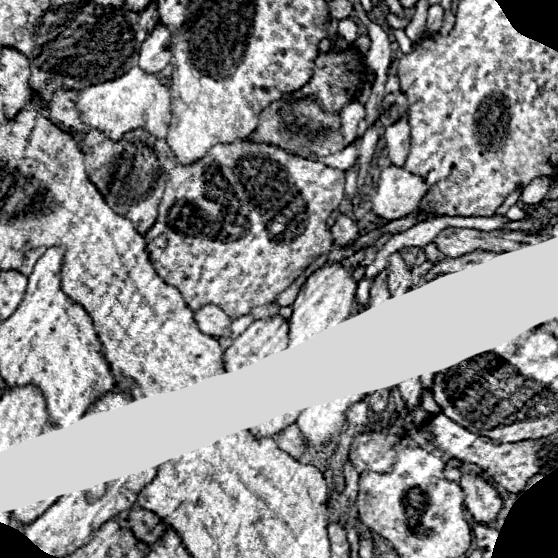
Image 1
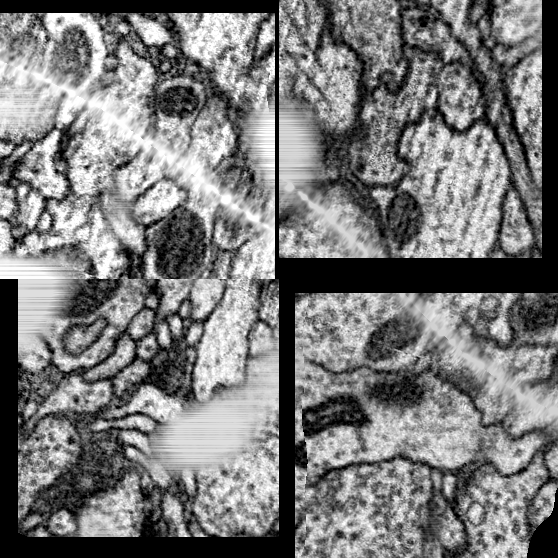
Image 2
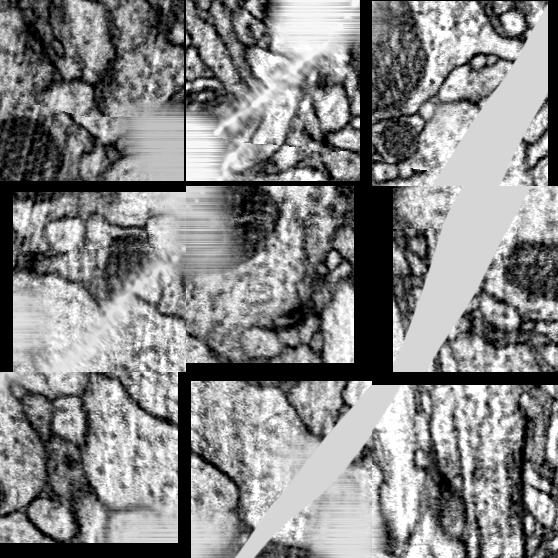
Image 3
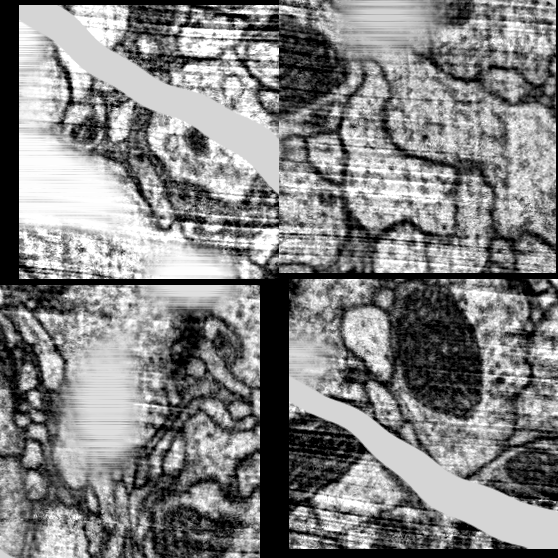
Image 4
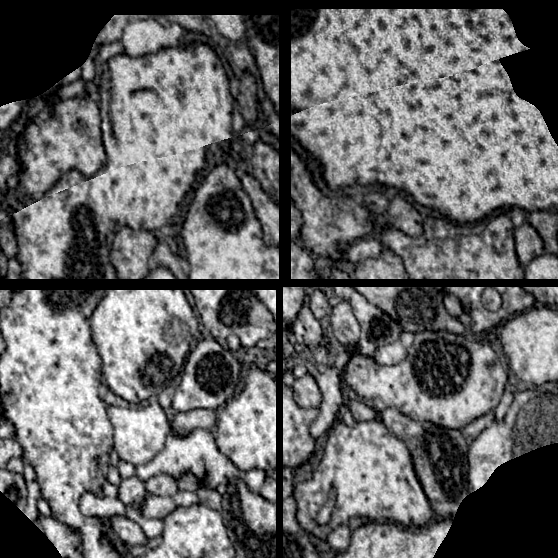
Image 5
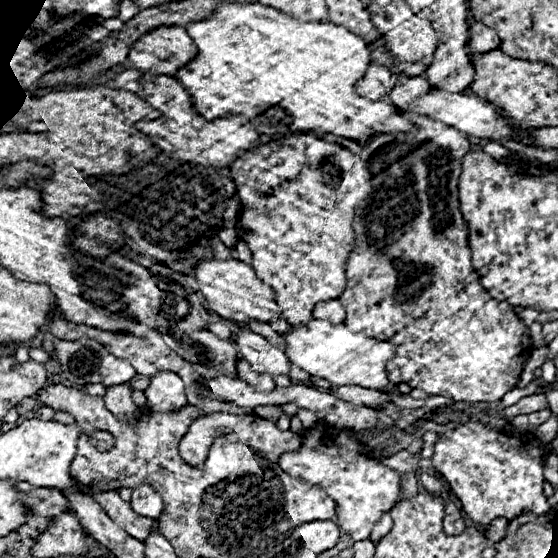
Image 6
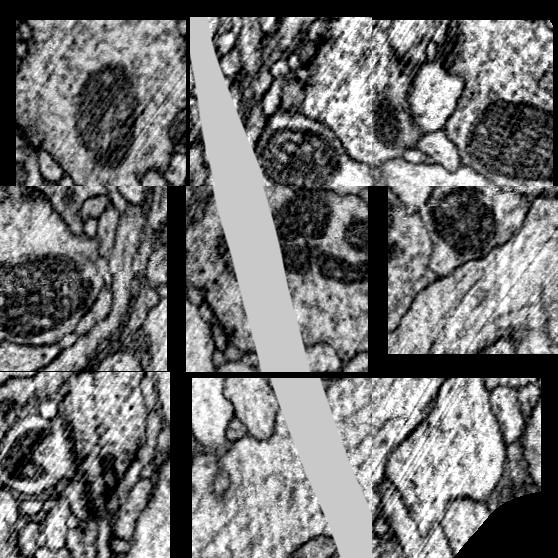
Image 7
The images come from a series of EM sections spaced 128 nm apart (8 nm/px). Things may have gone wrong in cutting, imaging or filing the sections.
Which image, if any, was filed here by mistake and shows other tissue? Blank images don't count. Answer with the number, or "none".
5

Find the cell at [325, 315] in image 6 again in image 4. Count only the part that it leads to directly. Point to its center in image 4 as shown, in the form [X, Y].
[37, 487]

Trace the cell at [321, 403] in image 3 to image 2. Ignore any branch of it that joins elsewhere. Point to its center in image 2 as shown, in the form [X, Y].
[257, 266]

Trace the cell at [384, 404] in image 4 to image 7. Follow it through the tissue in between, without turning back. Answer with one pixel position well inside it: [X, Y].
[435, 145]

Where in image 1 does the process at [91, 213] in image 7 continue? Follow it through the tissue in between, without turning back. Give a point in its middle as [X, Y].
[454, 242]

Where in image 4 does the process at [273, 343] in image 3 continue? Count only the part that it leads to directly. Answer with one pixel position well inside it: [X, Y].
[512, 87]

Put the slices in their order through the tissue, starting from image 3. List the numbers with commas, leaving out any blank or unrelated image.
3, 7, 1, 4, 2, 6

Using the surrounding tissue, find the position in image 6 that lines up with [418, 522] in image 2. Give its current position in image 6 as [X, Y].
[518, 175]

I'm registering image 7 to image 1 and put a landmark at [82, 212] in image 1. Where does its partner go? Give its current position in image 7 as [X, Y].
[505, 268]

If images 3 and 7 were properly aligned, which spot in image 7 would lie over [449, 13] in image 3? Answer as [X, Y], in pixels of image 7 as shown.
[42, 92]

